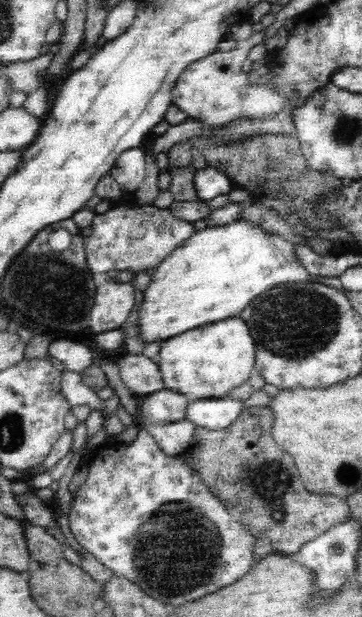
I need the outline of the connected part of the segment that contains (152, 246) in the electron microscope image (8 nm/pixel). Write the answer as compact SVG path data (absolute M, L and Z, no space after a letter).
M134 203L105 205L97 211L92 221L92 233L85 238L88 269L93 274L132 271L136 276L147 271L151 276L156 266L192 237L194 231L194 222L174 217L168 208L137 207Z

